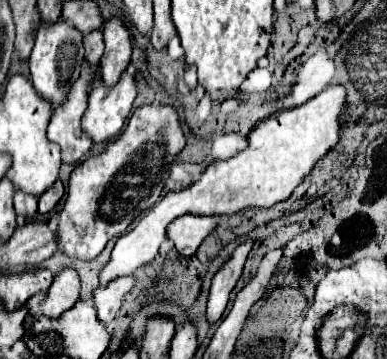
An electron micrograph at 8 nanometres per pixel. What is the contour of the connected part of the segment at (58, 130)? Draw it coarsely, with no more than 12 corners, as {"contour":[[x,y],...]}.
{"contour":[[83,63],[67,103],[53,113],[47,139],[61,161],[79,163],[91,139],[79,125],[87,109],[91,67]]}

